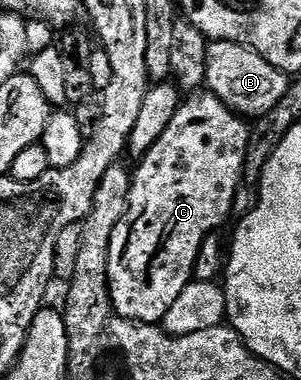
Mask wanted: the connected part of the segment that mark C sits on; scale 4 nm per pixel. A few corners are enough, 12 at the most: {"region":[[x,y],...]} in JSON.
{"region":[[180,103],[113,230],[116,317],[158,325],[235,212],[253,139]]}

